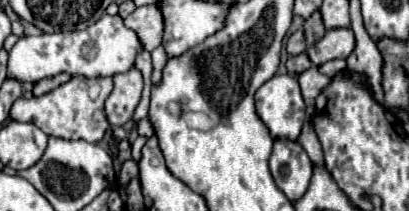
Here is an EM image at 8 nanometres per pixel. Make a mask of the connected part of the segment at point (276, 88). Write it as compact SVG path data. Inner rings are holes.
M273 76L255 94L259 118L277 140L297 140L305 124L305 100L295 76Z

